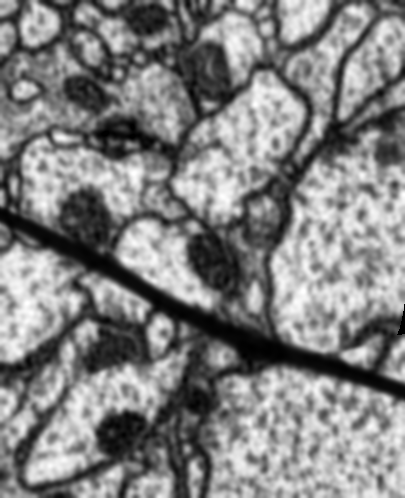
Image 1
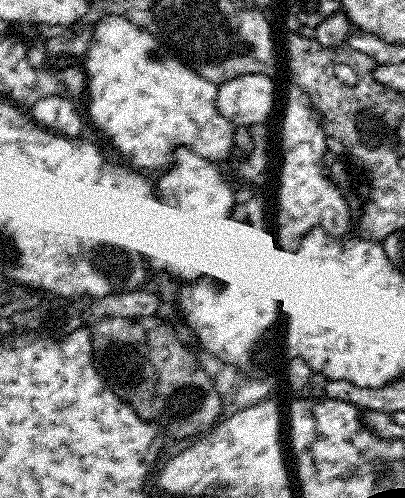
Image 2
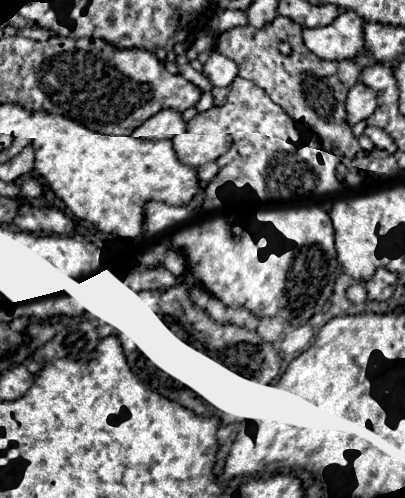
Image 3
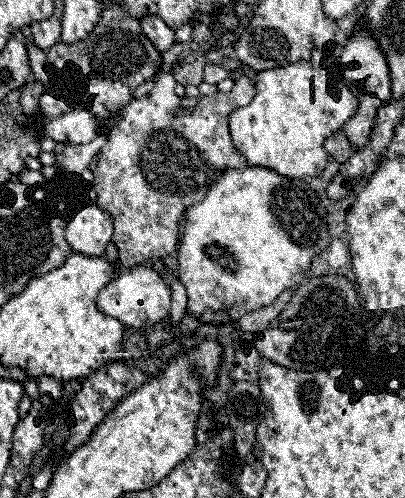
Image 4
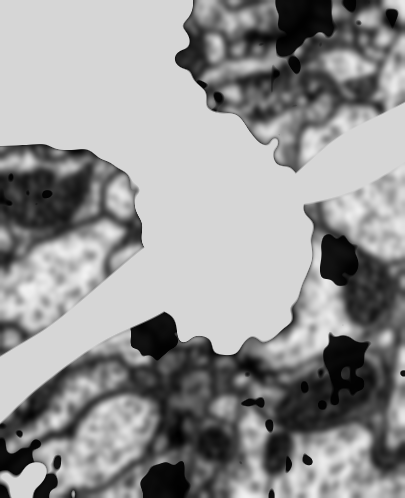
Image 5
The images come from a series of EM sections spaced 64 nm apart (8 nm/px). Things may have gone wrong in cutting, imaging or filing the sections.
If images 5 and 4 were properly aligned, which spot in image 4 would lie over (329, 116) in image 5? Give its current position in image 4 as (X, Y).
(254, 93)

